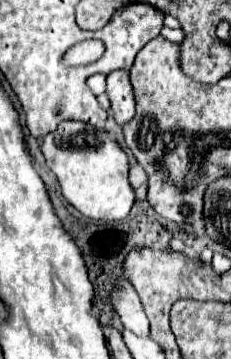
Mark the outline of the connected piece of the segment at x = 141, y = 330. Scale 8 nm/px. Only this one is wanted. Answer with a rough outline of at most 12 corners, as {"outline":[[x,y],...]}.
{"outline":[[118,280],[114,308],[126,330],[150,336],[134,286]]}

